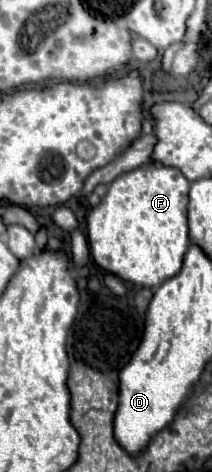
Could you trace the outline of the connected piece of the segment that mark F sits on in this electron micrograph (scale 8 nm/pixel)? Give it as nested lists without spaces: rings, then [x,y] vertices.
[[[143,165],[119,175],[101,203],[87,215],[87,239],[95,263],[119,279],[141,287],[157,287],[177,275],[189,247],[187,203],[189,181],[173,167]]]

